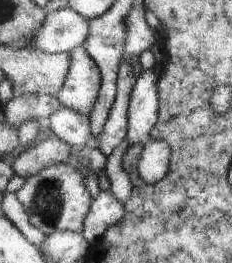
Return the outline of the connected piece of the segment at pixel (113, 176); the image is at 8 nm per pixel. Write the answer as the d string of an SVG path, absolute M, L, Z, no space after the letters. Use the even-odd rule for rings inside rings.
M124 140L108 157L109 159L105 166L106 174L108 174L110 183L112 183L111 191L124 206L132 198L133 193L130 175L122 168L122 158L124 158L124 152L129 146L130 144L127 140Z

